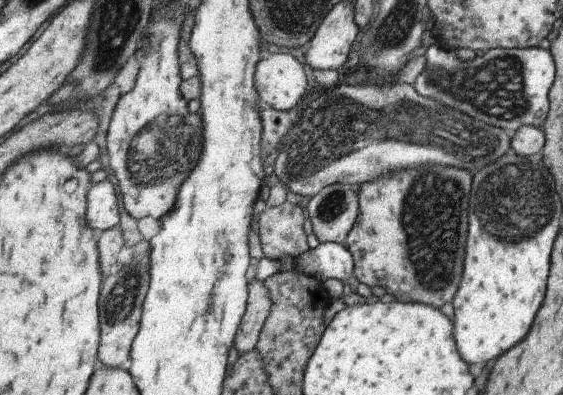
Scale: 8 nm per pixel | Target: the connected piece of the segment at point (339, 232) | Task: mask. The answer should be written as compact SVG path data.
M331 184L311 196L305 205L318 243L344 245L358 210L356 193L349 185Z

